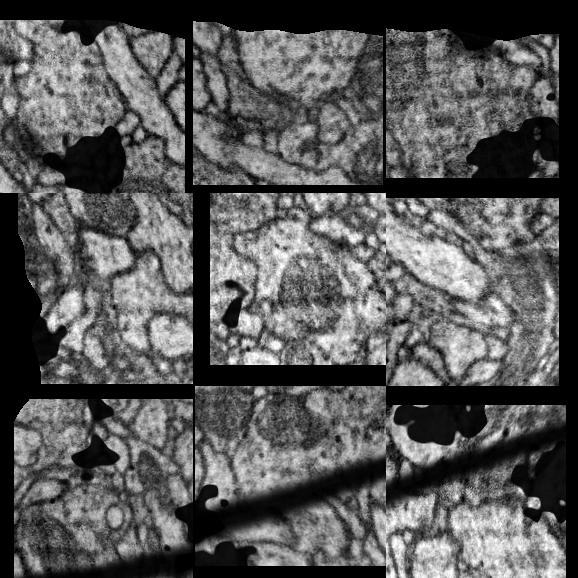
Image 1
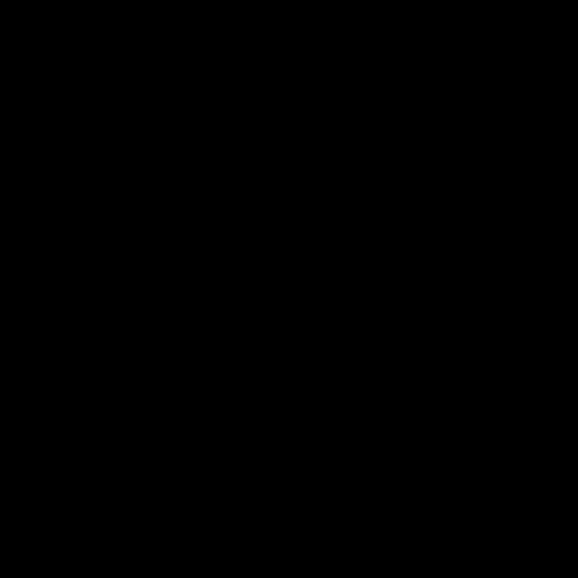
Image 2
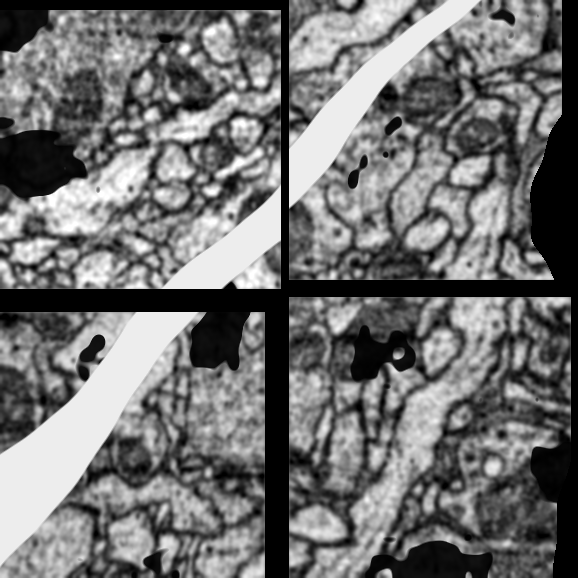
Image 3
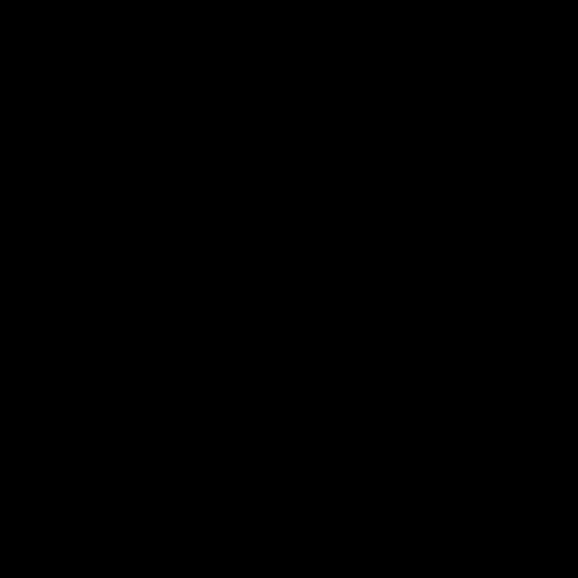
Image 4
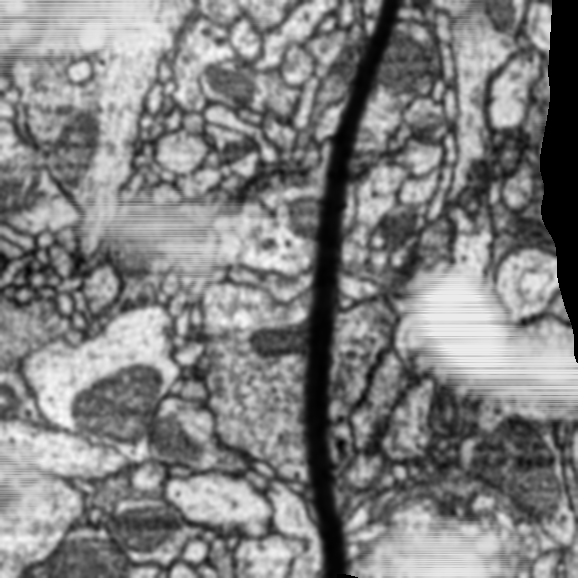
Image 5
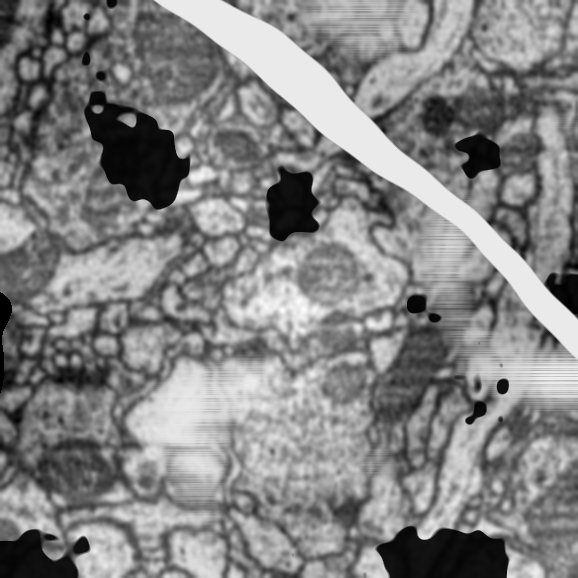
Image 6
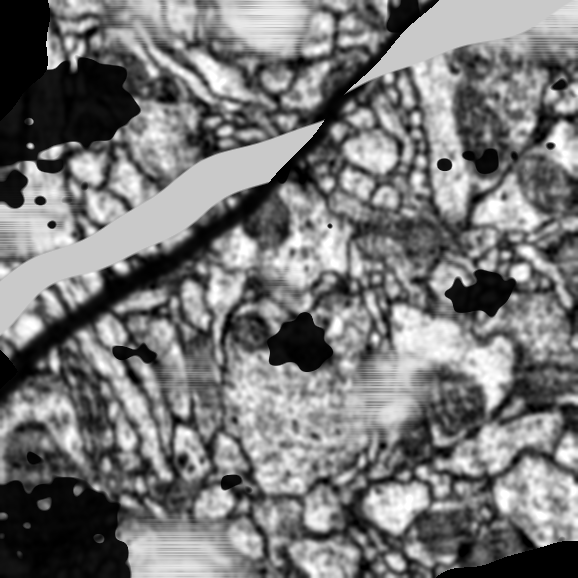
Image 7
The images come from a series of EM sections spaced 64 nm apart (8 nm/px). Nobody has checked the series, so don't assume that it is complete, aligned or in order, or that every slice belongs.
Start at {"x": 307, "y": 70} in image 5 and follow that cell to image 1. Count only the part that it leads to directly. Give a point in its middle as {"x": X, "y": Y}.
{"x": 298, "y": 145}

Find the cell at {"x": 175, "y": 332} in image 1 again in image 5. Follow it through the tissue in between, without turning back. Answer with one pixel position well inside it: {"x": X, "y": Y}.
{"x": 417, "y": 192}

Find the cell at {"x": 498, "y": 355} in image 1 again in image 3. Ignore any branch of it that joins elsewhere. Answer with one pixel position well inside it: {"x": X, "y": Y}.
{"x": 69, "y": 256}

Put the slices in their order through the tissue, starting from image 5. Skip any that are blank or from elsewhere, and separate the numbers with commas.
5, 7, 6, 3, 1

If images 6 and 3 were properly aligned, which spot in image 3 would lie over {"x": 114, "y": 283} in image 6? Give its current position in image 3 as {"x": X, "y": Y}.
{"x": 66, "y": 222}

